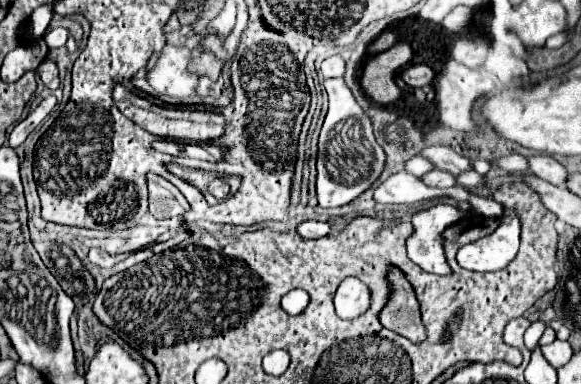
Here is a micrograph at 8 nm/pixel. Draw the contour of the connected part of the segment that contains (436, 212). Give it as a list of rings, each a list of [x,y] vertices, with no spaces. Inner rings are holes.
[[[437,204],[415,212],[411,216],[413,234],[406,241],[407,256],[425,272],[449,276],[451,266],[445,258],[443,232],[463,216],[463,210],[449,204]]]

